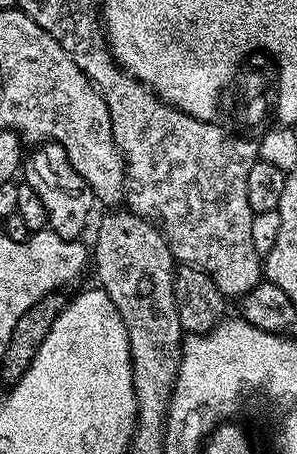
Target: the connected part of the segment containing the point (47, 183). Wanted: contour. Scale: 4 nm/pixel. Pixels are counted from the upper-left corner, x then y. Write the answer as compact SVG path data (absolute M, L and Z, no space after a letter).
M52 143L42 144L33 154L28 154L27 160L23 165L23 181L43 199L43 207L47 207L48 228L55 235L59 235L65 241L78 240L85 229L85 224L89 221L89 216L93 213L95 198L87 179L71 167L67 159L67 151L63 151L61 145Z

